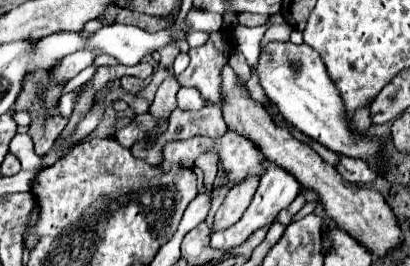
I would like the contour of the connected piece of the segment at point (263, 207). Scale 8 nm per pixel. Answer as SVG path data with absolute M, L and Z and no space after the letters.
M270 164L268 170L266 170L266 174L264 174L262 180L260 180L260 186L258 186L258 190L256 190L256 194L254 194L254 200L252 200L250 208L244 212L244 216L242 216L234 226L230 226L230 228L226 228L226 230L218 230L218 232L212 234L212 248L228 250L228 248L240 246L242 242L248 240L248 236L250 236L254 230L258 230L258 228L262 228L262 226L268 226L268 224L276 218L276 214L278 214L280 210L284 210L284 208L288 208L288 206L292 204L292 200L294 200L298 194L300 194L300 184L296 182L296 178L294 178L288 170L282 170L280 166Z

